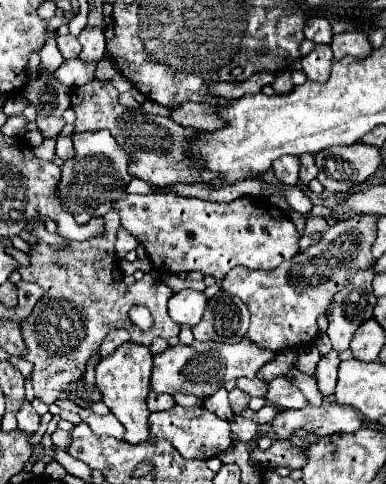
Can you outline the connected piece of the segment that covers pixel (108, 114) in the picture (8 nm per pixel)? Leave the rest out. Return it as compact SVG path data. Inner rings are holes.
M95 78L83 86L73 88L71 90L71 108L77 114L75 132L109 128L111 134L115 136L115 140L123 148L129 148L131 156L135 156L131 172L135 176L139 176L141 180L145 180L153 186L167 186L167 184L177 184L177 182L185 182L185 184L195 184L195 182L203 182L203 180L207 182L211 178L211 174L201 176L201 172L185 160L187 138L193 136L197 130L183 128L167 116L153 116L153 114L145 114L141 108L133 110L133 108L121 106L119 92L111 82L101 82ZM147 160L153 162L153 168L143 168L143 164Z

